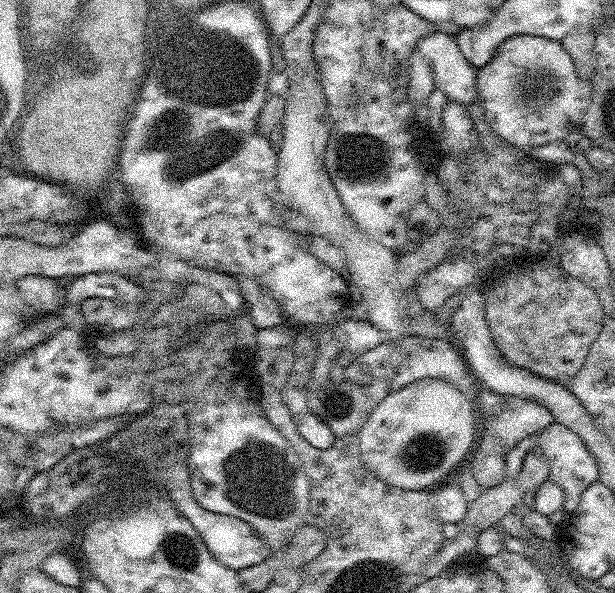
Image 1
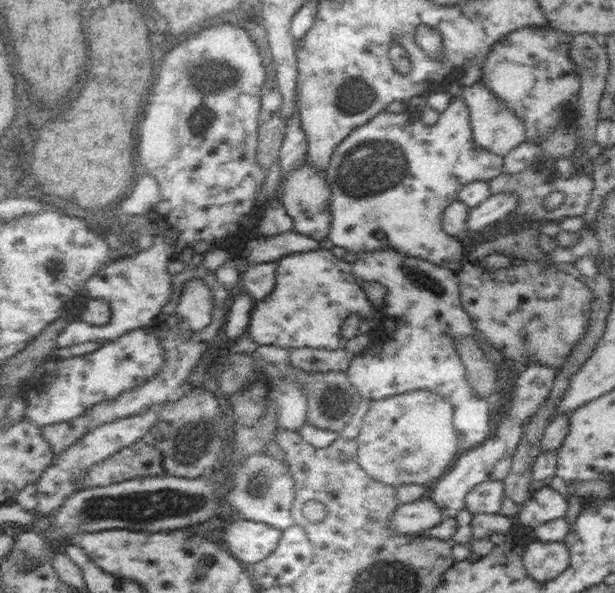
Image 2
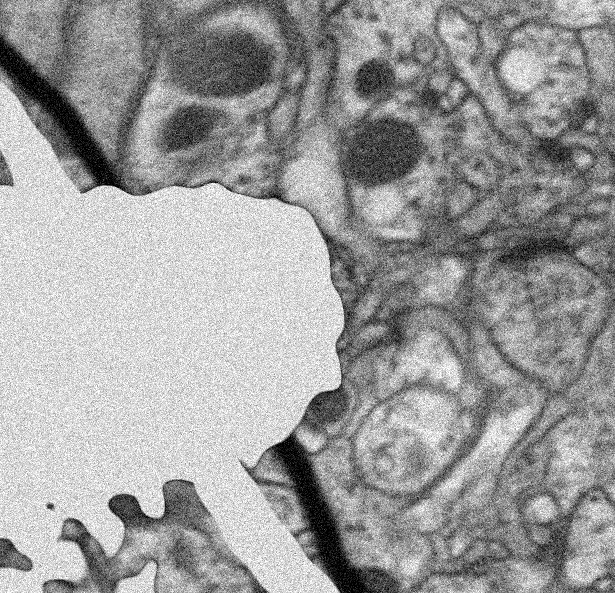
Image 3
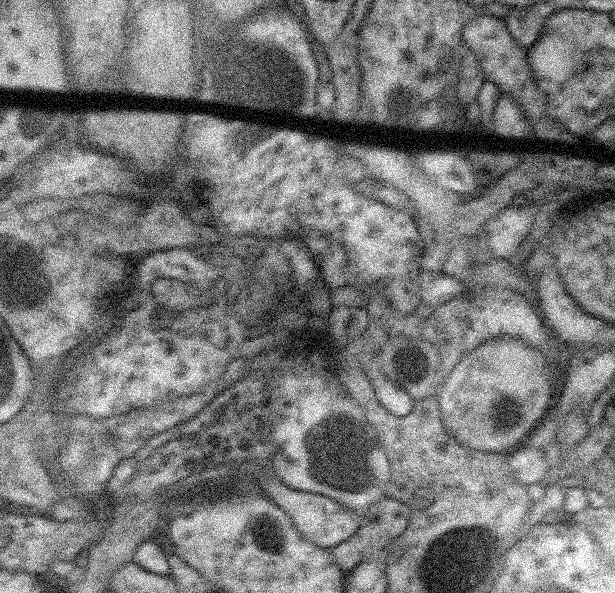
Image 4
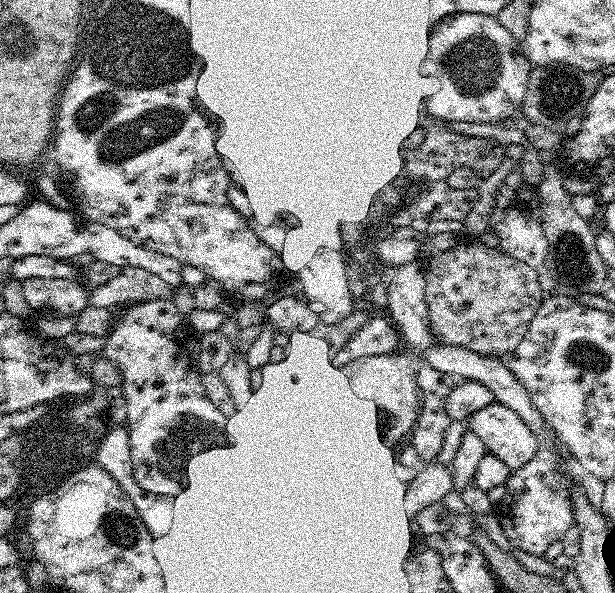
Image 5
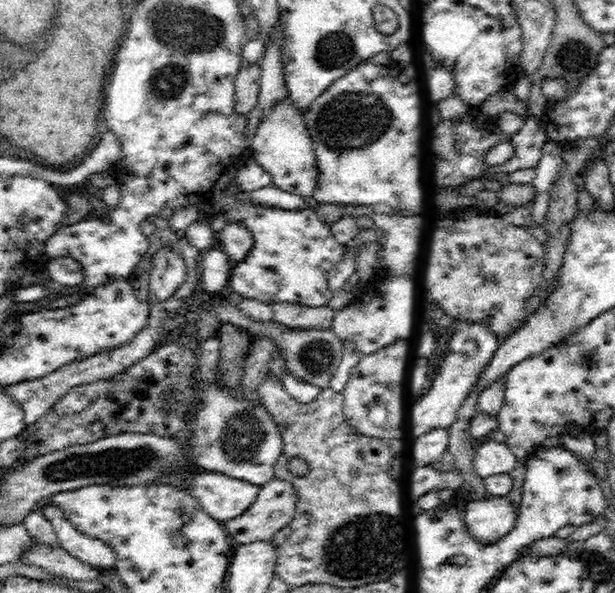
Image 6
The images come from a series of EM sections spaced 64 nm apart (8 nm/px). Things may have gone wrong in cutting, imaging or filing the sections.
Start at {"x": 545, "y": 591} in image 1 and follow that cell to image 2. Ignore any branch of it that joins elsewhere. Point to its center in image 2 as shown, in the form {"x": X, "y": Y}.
{"x": 544, "y": 561}

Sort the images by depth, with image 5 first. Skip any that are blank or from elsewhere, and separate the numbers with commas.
5, 1, 4, 3, 6, 2

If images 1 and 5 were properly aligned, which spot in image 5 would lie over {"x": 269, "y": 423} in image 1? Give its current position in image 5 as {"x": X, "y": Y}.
{"x": 209, "y": 402}

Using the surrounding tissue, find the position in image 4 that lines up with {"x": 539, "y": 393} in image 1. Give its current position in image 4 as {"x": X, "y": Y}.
{"x": 614, "y": 343}

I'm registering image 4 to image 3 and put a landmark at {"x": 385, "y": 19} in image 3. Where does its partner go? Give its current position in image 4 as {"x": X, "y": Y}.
{"x": 406, "y": 36}

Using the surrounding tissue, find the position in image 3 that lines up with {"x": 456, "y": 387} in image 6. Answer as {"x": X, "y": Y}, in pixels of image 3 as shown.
{"x": 504, "y": 438}

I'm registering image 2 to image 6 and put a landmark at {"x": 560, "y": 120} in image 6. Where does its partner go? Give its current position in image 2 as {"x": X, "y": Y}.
{"x": 611, "y": 167}

